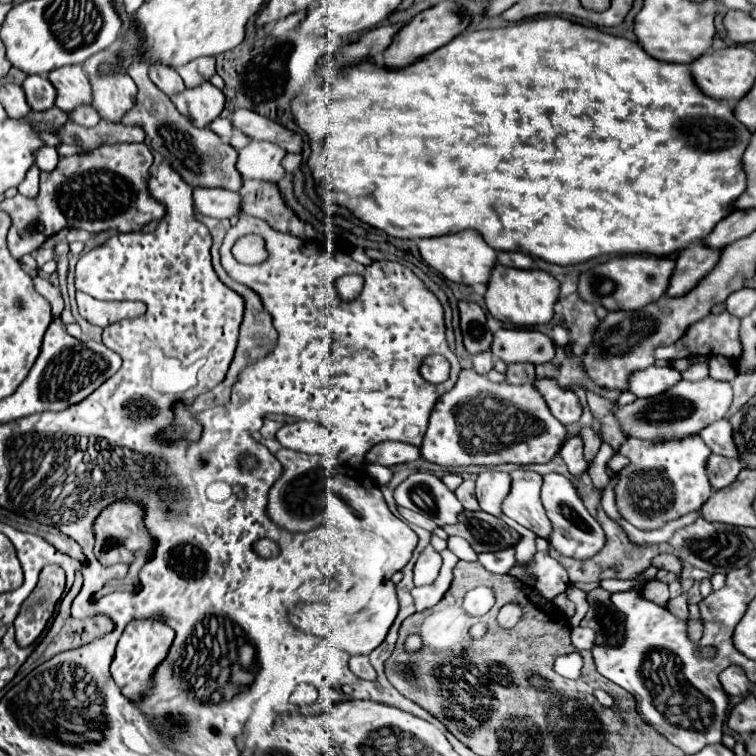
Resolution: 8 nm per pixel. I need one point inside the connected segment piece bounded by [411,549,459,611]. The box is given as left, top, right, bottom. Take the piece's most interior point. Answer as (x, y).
(426, 596)

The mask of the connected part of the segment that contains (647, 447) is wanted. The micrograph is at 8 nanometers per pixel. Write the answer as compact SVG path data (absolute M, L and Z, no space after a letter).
M631 437L619 453L629 457L631 463L619 471L621 479L615 489L617 507L621 515L639 529L657 529L671 519L701 509L713 493L705 469L711 449L699 437L685 437L683 441L663 445L653 445Z

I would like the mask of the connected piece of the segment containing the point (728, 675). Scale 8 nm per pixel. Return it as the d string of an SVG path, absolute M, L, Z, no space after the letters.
M729 665L723 673L721 673L721 685L729 695L739 695L745 697L751 691L751 683L743 671L743 667L739 665Z

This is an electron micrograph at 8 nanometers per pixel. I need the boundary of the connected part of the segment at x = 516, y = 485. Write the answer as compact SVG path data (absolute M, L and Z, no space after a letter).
M525 469L511 471L511 491L505 497L501 509L507 517L533 531L537 537L551 535L551 523L539 499L541 475Z

